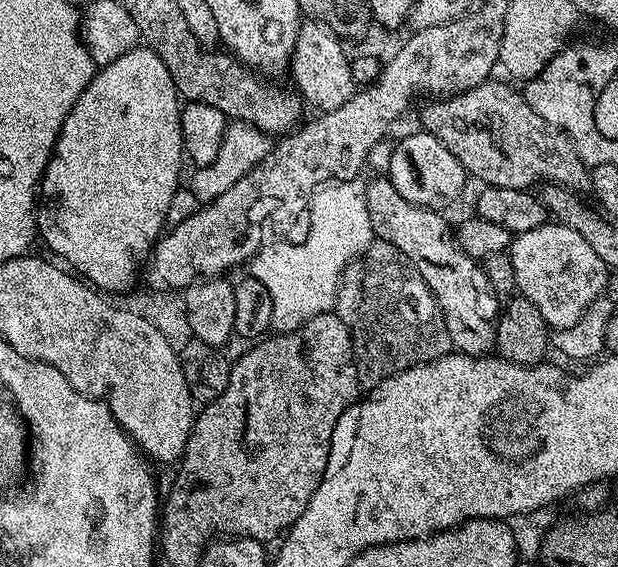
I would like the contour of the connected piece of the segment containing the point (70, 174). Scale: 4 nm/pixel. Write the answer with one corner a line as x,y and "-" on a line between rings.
137,45
130,48
127,55
118,57
118,61
97,70
90,85
86,85
86,89
82,89
78,101
70,109
70,113
58,133
52,156
48,158
44,176
40,179
36,205
36,230
39,238
41,240
44,238
45,245
53,251
53,253
51,252
53,256
61,255
65,259
63,262
79,278
87,281
93,288
99,289
101,292
126,290
135,281
136,274
139,271
141,274
142,268
150,258
152,248
155,247
157,239
165,230
164,218
167,217
168,210
172,207
172,198
175,197
176,186
180,183
180,162
185,162
186,159
182,141
182,125
180,124
181,110
182,100
170,77
170,69
166,69
166,65
162,65
162,57
158,57
158,53
154,53
152,48
147,45

